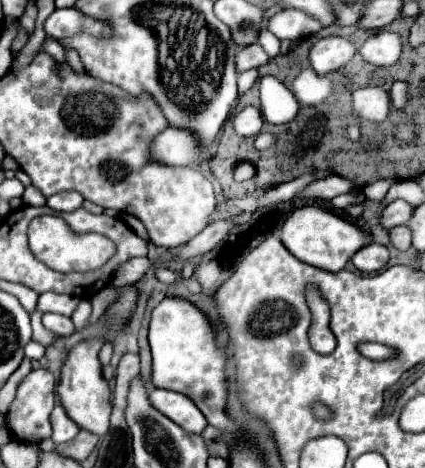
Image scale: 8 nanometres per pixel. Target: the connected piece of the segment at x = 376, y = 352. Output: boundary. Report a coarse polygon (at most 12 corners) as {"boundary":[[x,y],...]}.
{"boundary":[[358,343],[358,351],[368,359],[388,359],[390,347],[380,343]]}

